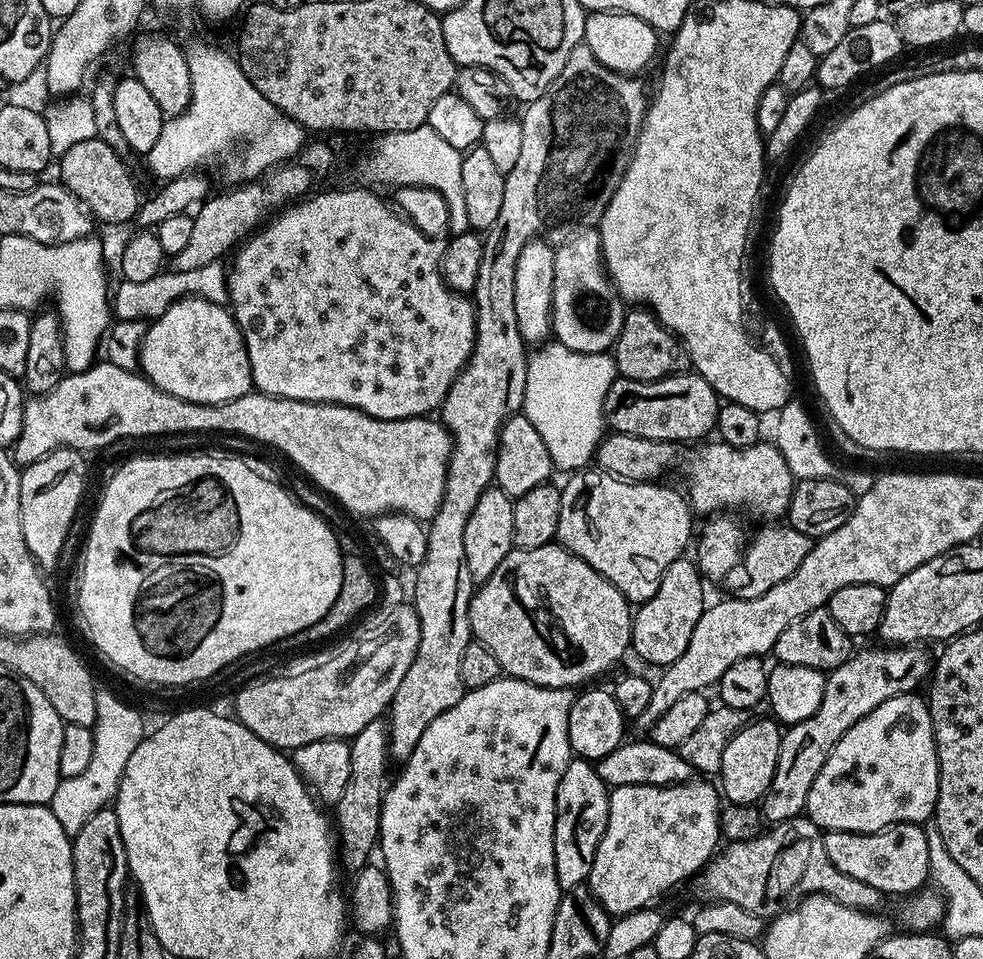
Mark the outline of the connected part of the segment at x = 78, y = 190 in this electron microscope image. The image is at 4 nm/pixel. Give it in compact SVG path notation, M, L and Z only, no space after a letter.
M98 138L84 140L61 157L59 179L87 206L97 221L105 220L108 224L124 224L127 220L132 222L142 203L142 195L136 189L136 180L124 165L124 159L121 153L115 152Z

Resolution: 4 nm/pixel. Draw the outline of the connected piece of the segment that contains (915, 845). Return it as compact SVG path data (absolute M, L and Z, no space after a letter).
M894 824L880 832L824 832L826 854L842 874L866 882L878 891L907 897L929 883L926 834L918 824Z

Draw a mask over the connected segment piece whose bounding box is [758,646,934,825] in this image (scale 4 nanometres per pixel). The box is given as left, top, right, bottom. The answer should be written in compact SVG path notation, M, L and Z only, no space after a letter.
M879 646L868 648L865 652L857 651L845 664L827 673L824 681L822 703L818 710L810 714L802 722L791 725L780 737L778 750L778 766L774 770L774 778L766 790L764 799L758 807L763 819L769 825L781 824L783 820L797 819L808 807L808 795L814 778L818 778L818 770L826 766L826 758L830 758L830 750L874 706L882 706L895 696L906 692L916 692L919 684L929 679L934 667L933 657L928 657L928 648L924 646Z

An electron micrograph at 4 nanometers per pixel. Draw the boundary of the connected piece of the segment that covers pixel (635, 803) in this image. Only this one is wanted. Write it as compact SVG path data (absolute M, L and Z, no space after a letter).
M704 778L670 786L618 786L611 789L608 793L608 825L598 842L594 866L586 881L587 888L608 911L609 917L619 918L647 908L663 892L695 876L712 859L721 843L721 807L722 796L717 785Z

